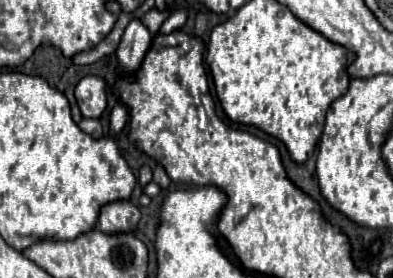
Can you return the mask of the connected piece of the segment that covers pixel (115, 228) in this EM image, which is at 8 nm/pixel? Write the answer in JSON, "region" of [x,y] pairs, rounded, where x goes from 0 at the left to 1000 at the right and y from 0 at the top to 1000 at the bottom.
{"region":[[[290,723],[254,752],[244,817],[265,838],[305,838],[305,831],[341,831],[351,795],[356,795],[351,745],[341,745],[331,723]]]}

